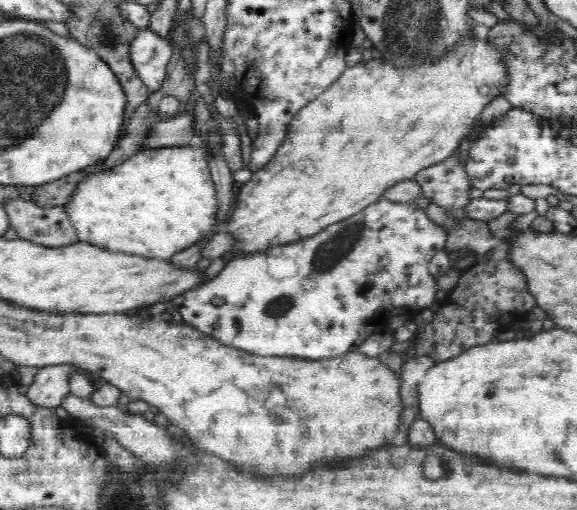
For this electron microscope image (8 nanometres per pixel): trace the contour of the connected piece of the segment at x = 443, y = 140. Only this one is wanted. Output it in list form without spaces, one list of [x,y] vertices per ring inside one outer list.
[[[475,33],[458,41],[450,52],[446,52],[442,58],[436,59],[436,62],[430,62],[430,64],[420,64],[420,66],[414,66],[414,68],[408,66],[408,68],[402,70],[402,68],[394,68],[388,62],[371,59],[366,63],[361,60],[354,66],[346,67],[344,72],[325,92],[320,94],[319,98],[316,98],[316,101],[310,102],[296,114],[288,125],[287,137],[284,138],[283,144],[280,145],[276,154],[272,156],[271,161],[266,166],[263,166],[262,169],[253,173],[250,180],[242,185],[237,192],[234,210],[231,212],[228,220],[218,226],[218,232],[228,233],[228,235],[236,237],[236,240],[234,240],[236,241],[236,246],[232,246],[228,250],[228,254],[232,258],[232,256],[238,255],[238,252],[246,254],[248,250],[268,250],[268,246],[280,246],[280,242],[296,242],[298,238],[308,238],[308,234],[316,234],[316,230],[322,230],[335,222],[357,215],[361,210],[378,201],[386,188],[390,188],[398,182],[415,178],[416,174],[421,170],[438,165],[444,158],[450,157],[457,149],[461,148],[462,138],[474,128],[474,122],[478,120],[480,112],[494,98],[502,96],[506,84],[508,84],[506,59],[498,51],[496,44],[492,43],[490,39],[480,38]]]

